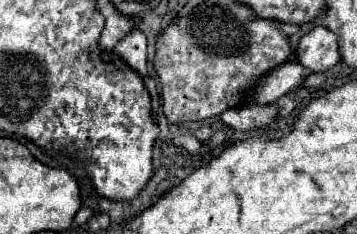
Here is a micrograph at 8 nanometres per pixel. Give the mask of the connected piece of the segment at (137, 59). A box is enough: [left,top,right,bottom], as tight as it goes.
[114,28,146,76]

